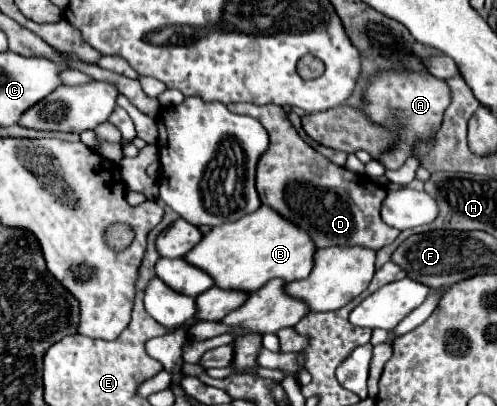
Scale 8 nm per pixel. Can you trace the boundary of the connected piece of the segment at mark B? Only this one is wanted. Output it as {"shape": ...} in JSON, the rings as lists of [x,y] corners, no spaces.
{"shape":[[[260,206],[256,212],[246,214],[236,222],[214,226],[184,256],[186,262],[206,270],[214,278],[216,288],[246,294],[258,290],[272,278],[280,278],[284,282],[304,280],[312,270],[312,258],[314,244],[310,236],[268,206]]]}

